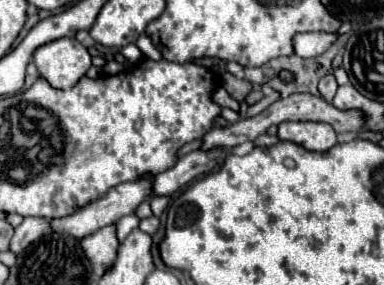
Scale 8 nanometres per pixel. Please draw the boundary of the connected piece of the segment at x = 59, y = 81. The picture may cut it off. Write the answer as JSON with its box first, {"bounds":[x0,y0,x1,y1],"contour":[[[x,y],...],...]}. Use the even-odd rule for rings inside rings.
{"bounds":[33,39,91,89],"contour":[[[57,39],[39,47],[33,55],[39,75],[55,89],[71,89],[91,67],[87,49],[77,39]]]}

